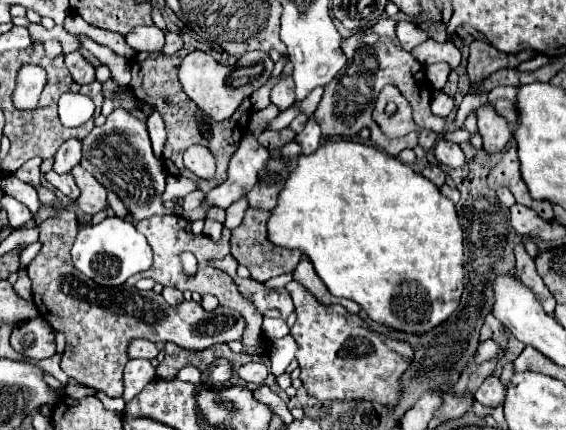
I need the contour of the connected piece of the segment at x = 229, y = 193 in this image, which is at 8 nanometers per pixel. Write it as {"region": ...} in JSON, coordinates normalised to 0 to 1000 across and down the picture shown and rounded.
{"region":[[[436,316],[426,326],[419,353],[412,358],[412,367],[405,372],[405,391],[401,391],[401,419],[394,428],[387,428],[383,437],[376,437],[366,451],[362,479],[332,493],[323,493],[323,502],[334,516],[362,507],[366,493],[366,474],[373,479],[387,479],[387,484],[405,484],[405,474],[424,463],[436,451],[458,419],[458,400],[468,391],[468,381],[479,372],[479,353],[468,340],[454,340],[451,316]]]}

